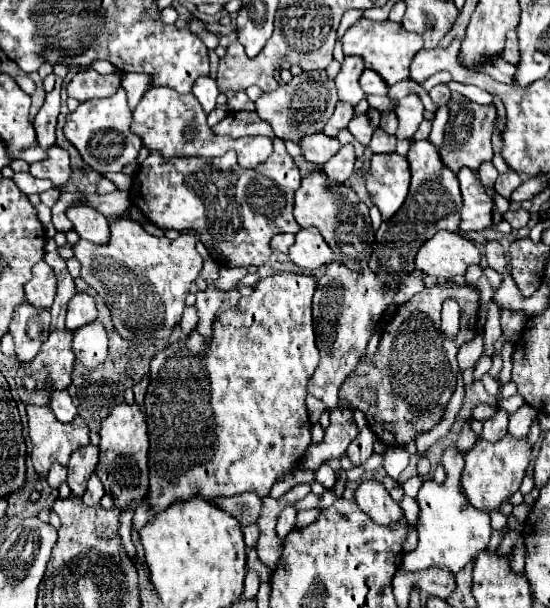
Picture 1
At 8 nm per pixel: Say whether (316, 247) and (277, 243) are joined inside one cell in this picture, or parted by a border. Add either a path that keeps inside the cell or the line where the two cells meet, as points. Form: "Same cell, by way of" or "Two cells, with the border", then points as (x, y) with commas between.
Two cells, with the border (287, 253), (287, 251), (290, 249), (290, 246), (292, 246), (292, 244), (294, 244), (295, 242), (295, 235)

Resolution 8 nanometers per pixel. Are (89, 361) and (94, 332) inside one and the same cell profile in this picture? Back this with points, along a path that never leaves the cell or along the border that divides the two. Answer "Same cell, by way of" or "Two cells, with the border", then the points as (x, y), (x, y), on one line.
Same cell, by way of (90, 347)

